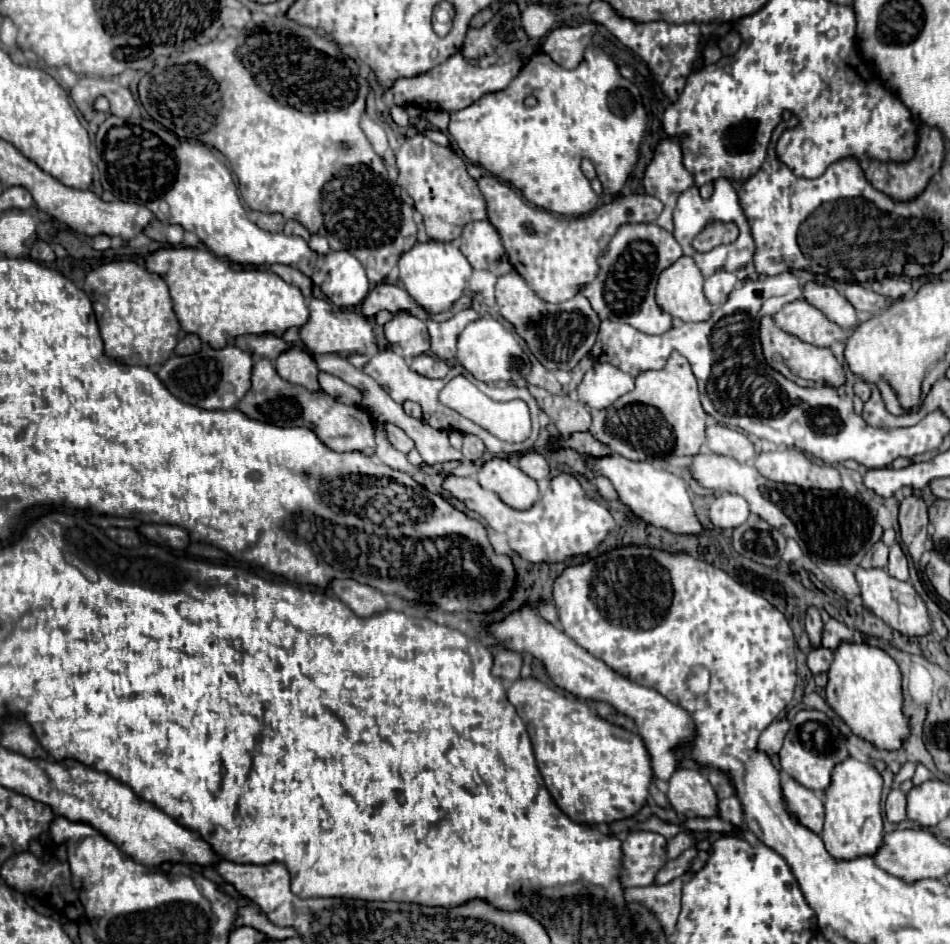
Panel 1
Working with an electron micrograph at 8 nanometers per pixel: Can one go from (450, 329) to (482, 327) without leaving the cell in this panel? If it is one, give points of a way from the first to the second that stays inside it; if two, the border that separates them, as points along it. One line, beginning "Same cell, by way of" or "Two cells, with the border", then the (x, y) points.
Two cells, with the border (453, 363), (456, 356), (456, 345), (459, 336), (461, 335), (461, 332), (471, 322), (474, 322), (475, 320), (477, 320), (477, 318), (479, 318)

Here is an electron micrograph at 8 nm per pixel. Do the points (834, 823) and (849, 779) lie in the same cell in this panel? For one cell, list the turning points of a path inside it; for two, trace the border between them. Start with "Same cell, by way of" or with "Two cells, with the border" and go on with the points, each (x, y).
Same cell, by way of (838, 824), (840, 807), (848, 800)

